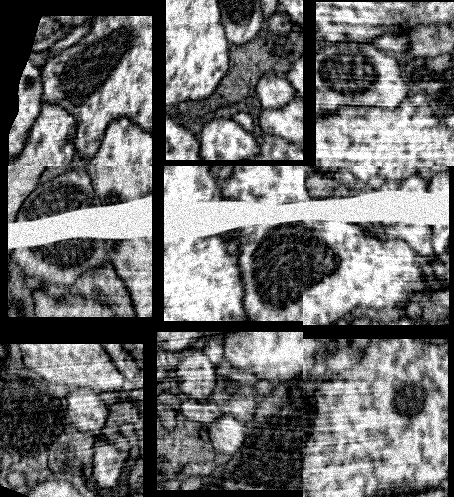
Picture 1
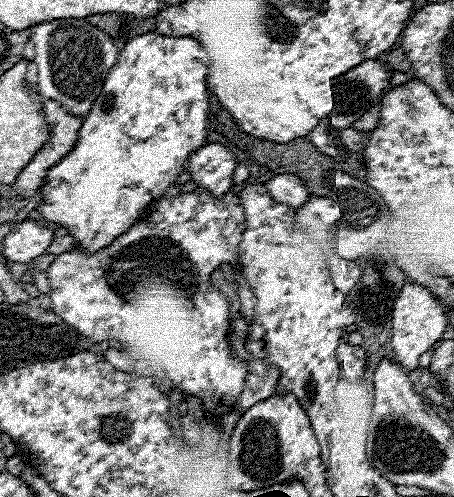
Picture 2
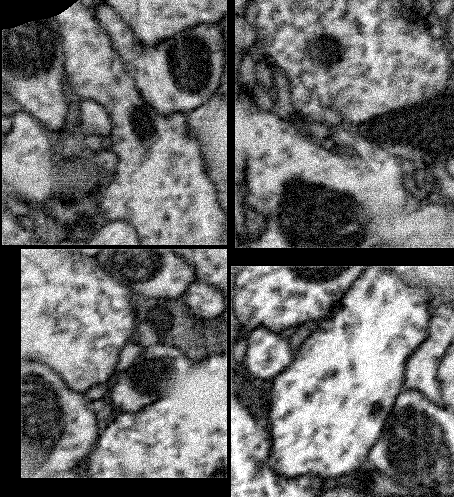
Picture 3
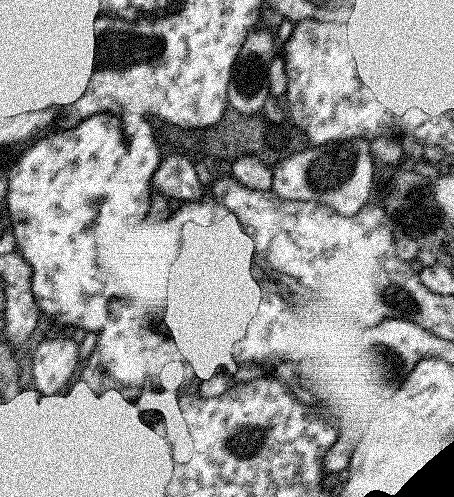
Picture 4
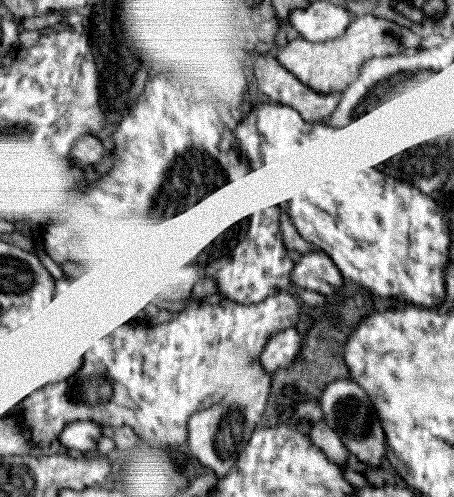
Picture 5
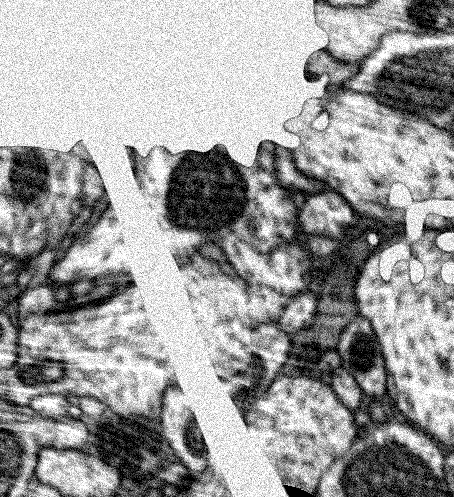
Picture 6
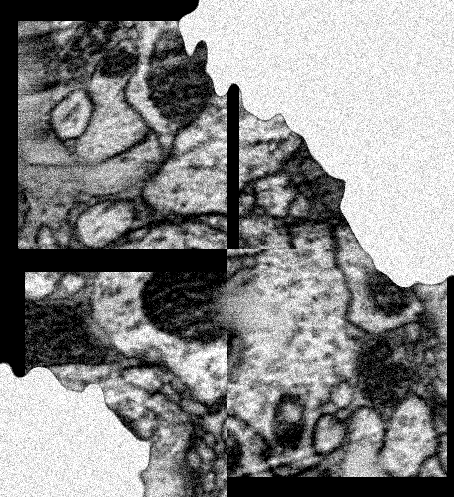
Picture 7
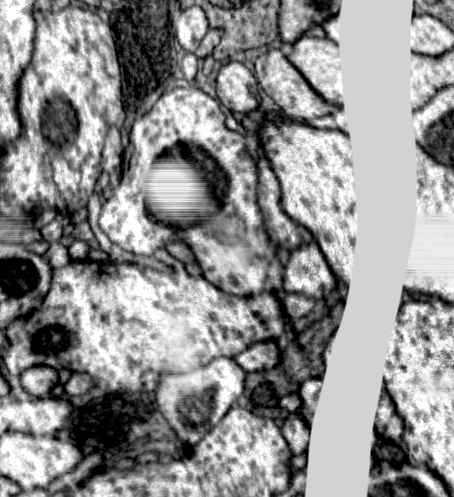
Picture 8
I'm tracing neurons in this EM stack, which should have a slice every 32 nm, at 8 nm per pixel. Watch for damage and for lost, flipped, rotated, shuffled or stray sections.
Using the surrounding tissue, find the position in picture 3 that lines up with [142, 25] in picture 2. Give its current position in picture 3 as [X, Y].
[343, 481]

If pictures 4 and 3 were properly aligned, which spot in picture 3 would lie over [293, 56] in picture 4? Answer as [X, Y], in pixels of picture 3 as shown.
[101, 364]

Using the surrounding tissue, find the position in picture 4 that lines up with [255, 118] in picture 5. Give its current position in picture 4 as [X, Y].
[70, 312]

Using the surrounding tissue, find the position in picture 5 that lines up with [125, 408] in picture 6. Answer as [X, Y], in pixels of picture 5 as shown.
[157, 439]

